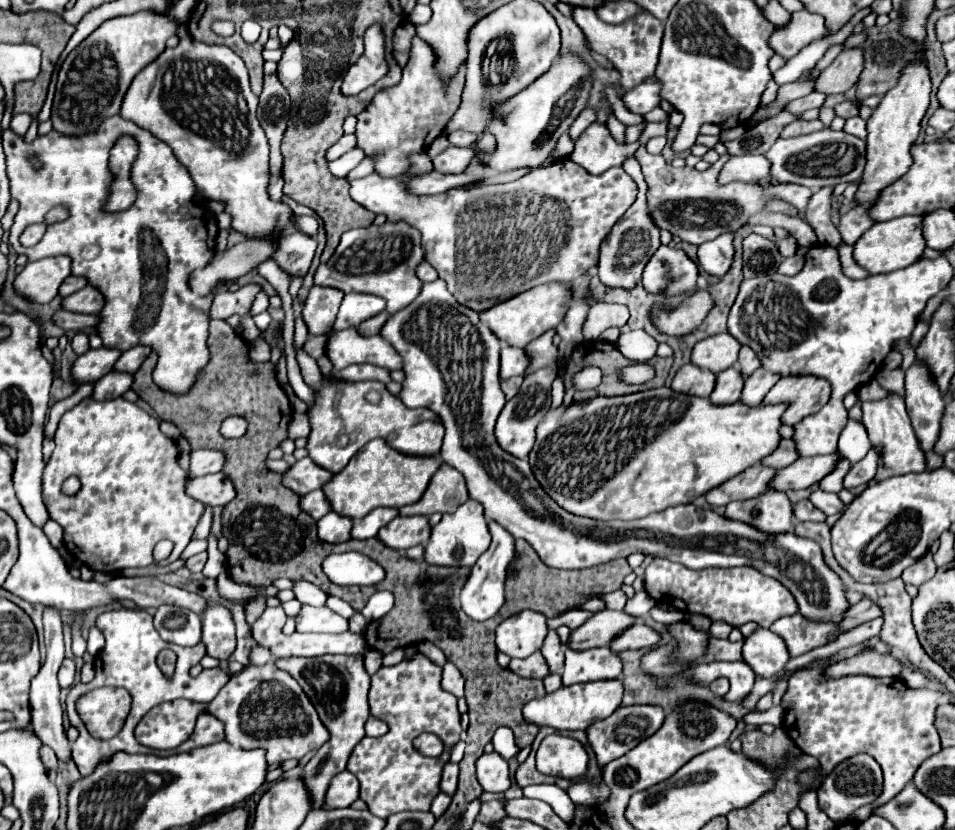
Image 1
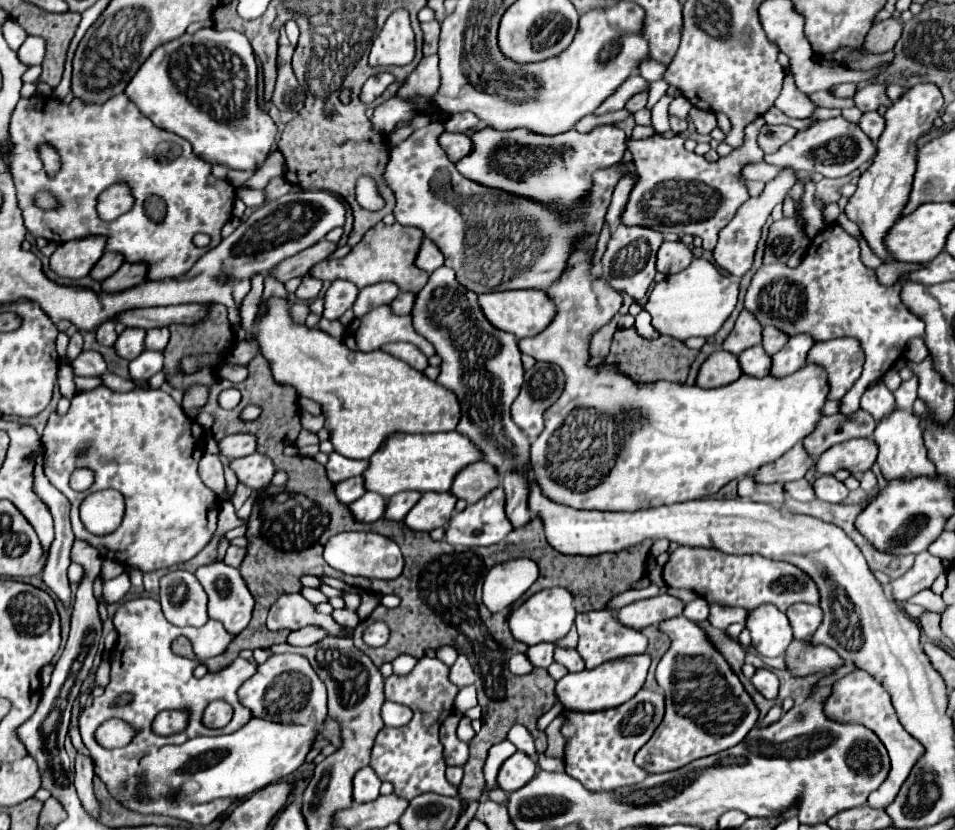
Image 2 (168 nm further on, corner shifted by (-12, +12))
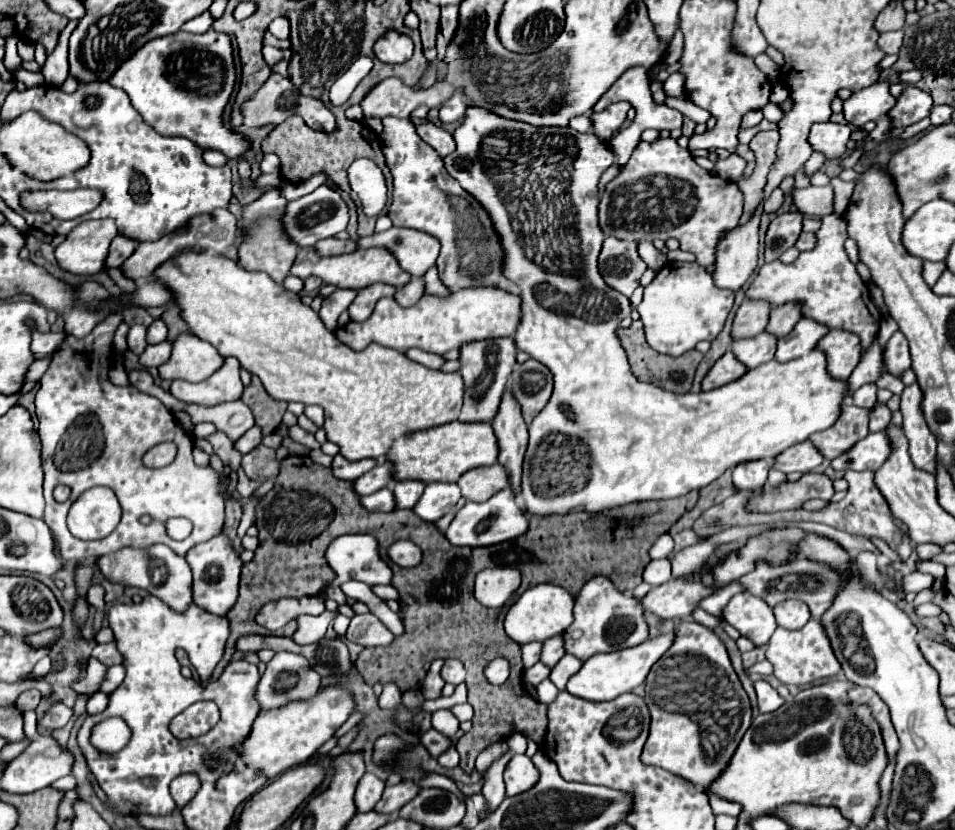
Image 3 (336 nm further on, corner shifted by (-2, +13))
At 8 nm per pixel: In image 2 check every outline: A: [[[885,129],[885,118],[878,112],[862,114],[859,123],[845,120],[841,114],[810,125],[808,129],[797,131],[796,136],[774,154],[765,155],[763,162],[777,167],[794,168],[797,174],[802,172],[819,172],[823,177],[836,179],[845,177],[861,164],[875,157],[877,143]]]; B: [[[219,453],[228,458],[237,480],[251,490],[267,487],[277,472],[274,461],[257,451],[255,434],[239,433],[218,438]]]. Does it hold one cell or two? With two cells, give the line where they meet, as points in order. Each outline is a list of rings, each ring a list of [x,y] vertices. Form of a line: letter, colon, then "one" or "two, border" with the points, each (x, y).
A: two, border (858, 124), (863, 133), (875, 145)
B: two, border (257, 451), (242, 457), (235, 457), (230, 461)

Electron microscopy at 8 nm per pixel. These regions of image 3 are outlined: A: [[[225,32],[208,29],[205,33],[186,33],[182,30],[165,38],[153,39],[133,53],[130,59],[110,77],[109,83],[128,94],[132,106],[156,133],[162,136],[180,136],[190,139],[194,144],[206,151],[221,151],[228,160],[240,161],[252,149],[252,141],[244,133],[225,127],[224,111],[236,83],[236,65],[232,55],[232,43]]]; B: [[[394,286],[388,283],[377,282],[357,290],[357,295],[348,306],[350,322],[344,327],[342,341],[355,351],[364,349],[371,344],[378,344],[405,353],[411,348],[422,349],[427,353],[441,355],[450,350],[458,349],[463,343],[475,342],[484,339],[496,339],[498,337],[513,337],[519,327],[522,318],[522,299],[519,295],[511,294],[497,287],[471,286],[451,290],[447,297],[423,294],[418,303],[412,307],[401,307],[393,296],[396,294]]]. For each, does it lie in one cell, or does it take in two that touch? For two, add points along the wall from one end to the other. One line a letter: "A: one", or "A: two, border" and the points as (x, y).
A: one
B: two, border (392, 297), (385, 296), (381, 298), (365, 319), (361, 321), (351, 320)

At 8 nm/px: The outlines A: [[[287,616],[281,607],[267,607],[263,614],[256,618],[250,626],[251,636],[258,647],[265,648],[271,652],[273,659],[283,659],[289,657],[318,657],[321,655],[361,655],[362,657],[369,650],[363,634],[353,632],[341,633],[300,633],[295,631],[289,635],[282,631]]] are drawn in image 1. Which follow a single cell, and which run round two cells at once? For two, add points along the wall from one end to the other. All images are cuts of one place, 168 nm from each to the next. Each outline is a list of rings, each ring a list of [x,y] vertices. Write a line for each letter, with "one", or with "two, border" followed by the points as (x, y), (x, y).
A: one

